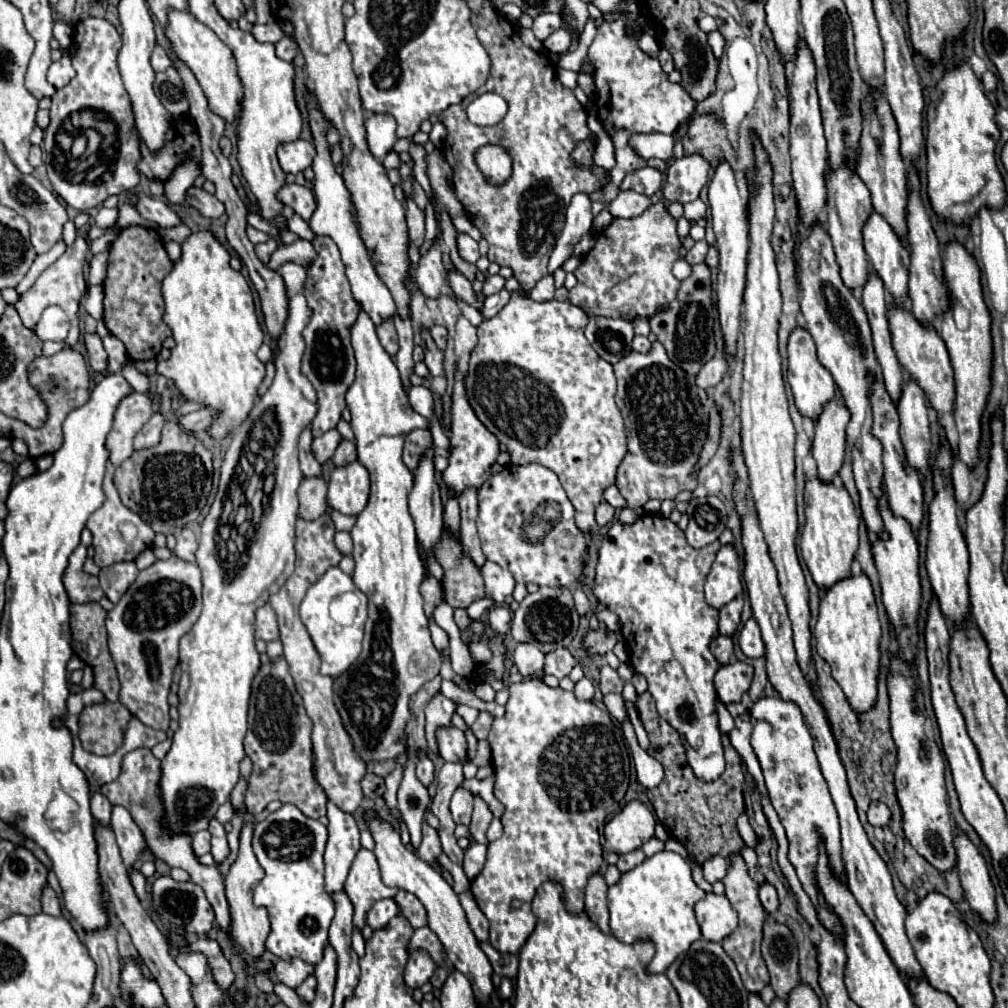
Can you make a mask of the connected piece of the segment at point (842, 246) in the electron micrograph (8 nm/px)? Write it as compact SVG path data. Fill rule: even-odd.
M828 173L826 185L828 185L826 233L832 239L836 263L840 267L840 277L844 285L850 291L856 291L856 289L862 289L870 277L870 265L864 253L864 243L862 243L862 227L866 225L868 217L874 213L872 197L868 187L860 181L860 177L848 177L848 173Z

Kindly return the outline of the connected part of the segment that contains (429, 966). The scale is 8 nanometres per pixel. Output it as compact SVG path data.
M414 951L414 953L410 953L408 965L406 965L406 971L404 971L406 985L412 987L412 989L422 987L424 983L430 981L434 969L436 969L436 965L434 965L434 961L430 959L430 955L426 951Z

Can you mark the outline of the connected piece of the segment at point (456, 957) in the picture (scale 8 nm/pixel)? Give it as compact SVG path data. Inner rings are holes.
M366 813L366 821L370 825L370 831L374 835L374 841L376 841L376 849L374 849L374 855L378 859L378 865L380 865L380 871L382 871L382 881L388 885L388 887L398 887L398 889L404 889L408 893L414 893L422 905L426 907L428 911L428 927L438 935L438 939L442 941L442 945L446 947L446 953L448 953L448 959L450 963L466 973L466 977L470 979L472 983L472 989L474 989L474 995L476 995L476 1001L478 1003L486 1003L490 999L490 993L494 989L492 985L492 967L490 967L490 961L488 957L482 953L482 949L478 947L478 941L468 925L468 919L466 919L466 913L460 905L460 899L458 895L454 893L454 889L444 881L442 873L438 869L434 869L432 865L420 861L416 857L414 851L408 851L402 841L400 841L400 833L396 829L392 829L388 823L382 823L380 819L376 819L372 813Z

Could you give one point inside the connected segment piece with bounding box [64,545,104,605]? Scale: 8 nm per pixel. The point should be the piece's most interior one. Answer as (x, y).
(81, 588)

